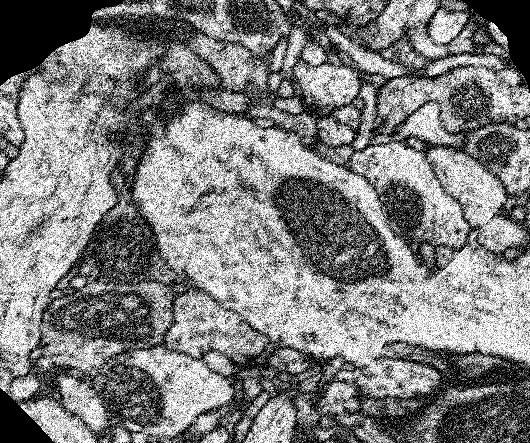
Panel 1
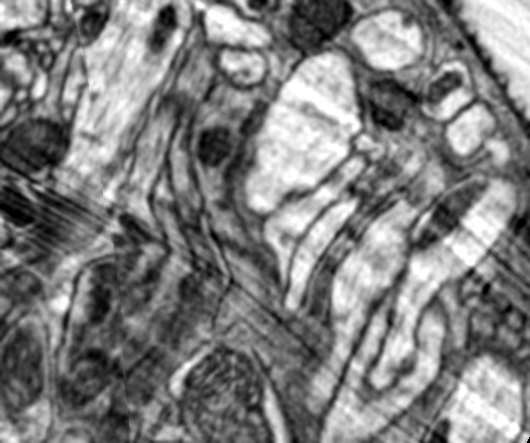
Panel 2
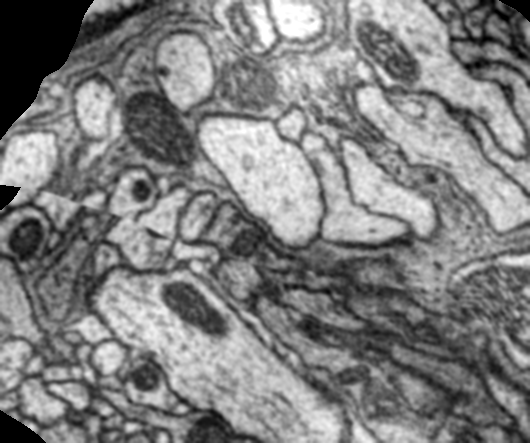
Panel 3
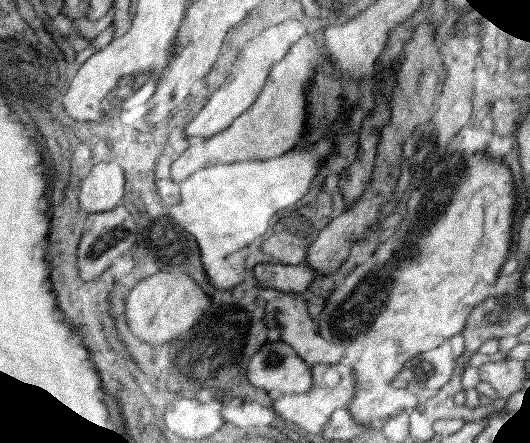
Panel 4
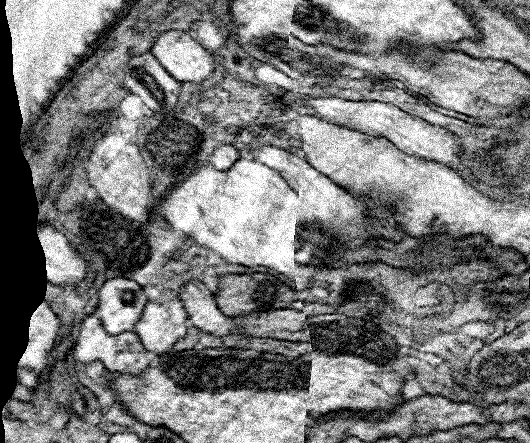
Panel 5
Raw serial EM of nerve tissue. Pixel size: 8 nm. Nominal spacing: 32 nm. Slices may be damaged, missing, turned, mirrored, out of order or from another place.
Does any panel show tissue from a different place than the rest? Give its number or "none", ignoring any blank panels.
1

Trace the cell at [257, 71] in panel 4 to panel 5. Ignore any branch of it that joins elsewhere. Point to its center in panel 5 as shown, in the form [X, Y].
[411, 135]

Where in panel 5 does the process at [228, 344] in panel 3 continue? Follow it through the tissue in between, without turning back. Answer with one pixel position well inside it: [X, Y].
[319, 362]

